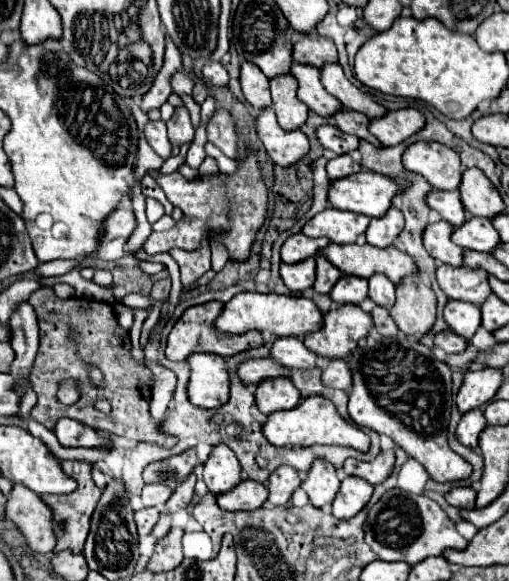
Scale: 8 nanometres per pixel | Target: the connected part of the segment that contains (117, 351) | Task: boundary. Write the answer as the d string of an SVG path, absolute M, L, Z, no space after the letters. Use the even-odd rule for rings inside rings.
M51 287L37 289L29 303L33 305L39 329L41 329L41 345L39 353L35 357L29 381L33 385L33 391L37 393L37 405L31 409L31 417L45 425L47 429L53 429L57 419L71 417L77 419L93 429L107 429L115 435L123 435L135 441L149 441L159 443L165 447L173 447L175 439L163 439L159 435L159 423L155 423L149 415L149 399L151 399L151 387L153 387L153 375L147 367L139 365L131 357L131 341L129 333L119 327L115 319L113 305L103 301L87 301L87 299L59 299ZM69 327L79 329L79 343L69 341ZM85 365L95 365L103 371L105 383L101 389L93 387L87 379ZM65 379L73 379L77 387L81 389L81 407L79 405L63 405L57 399L57 391ZM97 399L107 399L111 403L111 415L101 413L95 409Z

